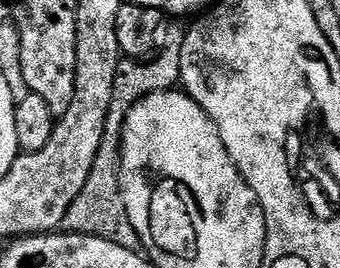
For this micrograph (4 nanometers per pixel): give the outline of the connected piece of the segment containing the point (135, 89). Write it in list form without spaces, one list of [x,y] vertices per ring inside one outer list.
[[[163,19],[159,23],[159,32],[155,34],[155,43],[153,44],[153,54],[148,59],[122,59],[117,62],[115,87],[111,95],[111,111],[107,111],[107,119],[103,127],[103,143],[99,143],[99,155],[95,155],[95,163],[91,163],[91,175],[87,175],[87,183],[83,183],[83,191],[79,191],[75,203],[71,203],[71,207],[67,211],[63,226],[64,232],[95,235],[99,239],[119,243],[119,247],[141,249],[141,240],[135,227],[131,227],[131,219],[127,215],[127,207],[123,203],[123,195],[121,194],[121,132],[131,107],[135,107],[135,103],[139,103],[139,99],[152,93],[162,93],[163,90],[174,88],[180,82],[181,52],[183,51],[186,26],[180,25],[177,21],[180,20]]]

